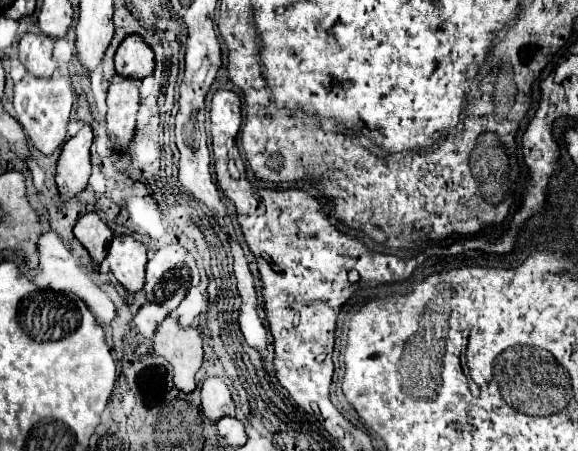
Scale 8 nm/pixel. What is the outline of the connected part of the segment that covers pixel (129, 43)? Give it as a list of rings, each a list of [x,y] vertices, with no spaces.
[[[128,35],[116,51],[116,73],[130,79],[144,79],[154,71],[154,53],[140,39],[140,35]]]

